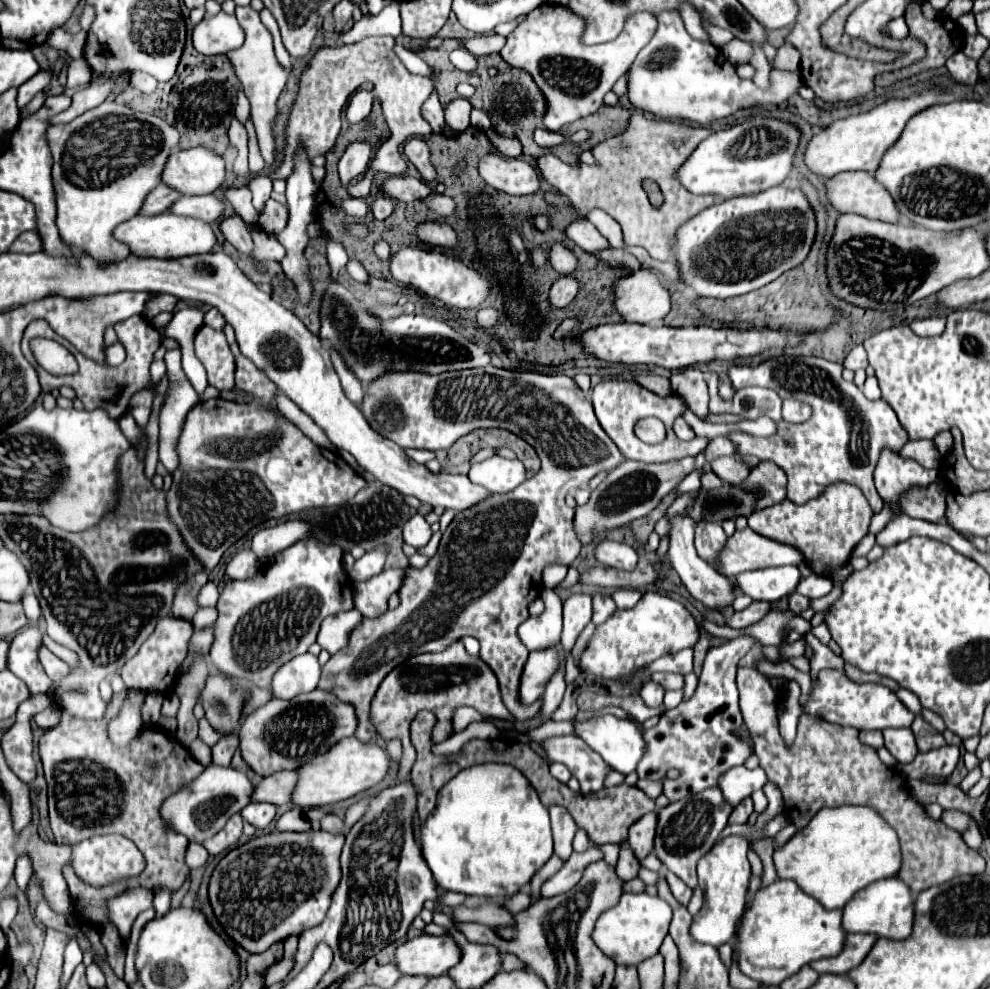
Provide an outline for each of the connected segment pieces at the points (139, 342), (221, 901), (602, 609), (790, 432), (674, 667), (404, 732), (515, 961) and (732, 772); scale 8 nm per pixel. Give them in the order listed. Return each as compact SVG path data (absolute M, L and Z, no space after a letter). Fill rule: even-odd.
M134 315L126 321L120 321L116 323L116 333L118 333L118 339L124 341L124 349L126 349L126 359L122 365L118 367L108 367L108 365L96 365L94 361L86 359L80 351L76 351L66 339L54 335L52 331L48 331L44 337L48 339L54 339L58 341L60 345L64 345L78 361L80 365L80 371L76 375L68 375L68 377L54 377L50 373L46 373L42 367L38 367L36 363L36 371L38 371L38 377L40 377L40 385L42 385L42 391L44 393L50 393L52 389L60 389L62 385L68 385L76 391L78 399L84 403L84 409L92 411L96 407L104 407L108 411L108 415L112 419L118 419L122 413L126 413L126 407L128 407L128 401L130 397L140 391L140 389L146 389L148 383L150 383L150 363L152 363L152 355L154 351L160 347L160 333L152 327L150 321L146 321L142 315ZM50 333L50 335L48 335ZM108 401L114 401L114 405L108 405Z
M280 831L254 837L248 843L232 849L214 869L210 879L210 905L234 943L248 949L250 953L262 953L270 945L284 941L290 935L300 935L304 929L320 925L324 921L332 893L340 883L340 851L344 845L344 835L334 835L326 831Z
M594 593L594 595L592 595L592 603L594 603L594 615L592 615L592 621L594 621L596 625L604 623L604 621L616 611L616 603L612 601L610 595Z
M780 355L766 359L758 365L732 365L728 369L728 379L734 387L734 391L750 385L768 387L774 389L780 399L798 399L812 407L812 415L808 421L800 425L792 425L788 421L776 423L776 433L770 437L756 437L744 431L732 431L728 433L728 439L736 445L736 453L740 455L756 455L760 461L772 461L778 463L786 475L788 475L788 499L796 505L802 505L810 499L816 499L830 483L852 483L860 487L860 491L868 497L868 503L872 505L874 513L882 511L882 497L876 493L872 473L876 467L876 461L880 457L882 447L890 447L894 451L902 449L902 445L908 441L908 433L904 433L904 427L900 421L896 421L896 413L892 413L890 405L882 399L870 401L862 395L862 391L854 385L842 379L842 365L820 359L820 357L790 357Z
M682 649L676 655L670 657L662 657L658 661L654 661L652 665L648 665L650 675L656 671L666 671L666 673L680 673L680 675L688 675L692 671L692 649Z
M462 641L452 643L448 649L440 653L424 653L410 657L396 669L388 673L388 677L380 683L380 689L376 691L376 697L372 699L372 725L376 727L376 733L384 739L400 739L402 741L402 761L398 769L398 779L404 781L410 775L412 763L414 763L414 747L410 743L410 723L420 709L430 709L436 717L436 725L432 729L432 743L442 743L452 735L452 717L458 707L474 707L484 719L510 719L512 715L508 709L504 709L504 703L500 699L498 681L492 669L480 659L466 653Z
M512 953L502 955L502 969L504 971L514 971L514 969L526 969L526 965Z
M742 765L736 769L728 769L728 773L722 773L718 787L722 789L722 793L730 805L738 805L744 797L750 797L752 791L762 789L766 785L766 781L768 779L766 779L766 773L762 767L750 771Z

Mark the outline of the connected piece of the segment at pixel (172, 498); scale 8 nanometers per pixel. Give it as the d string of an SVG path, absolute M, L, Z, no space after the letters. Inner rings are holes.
M206 399L196 403L188 411L182 435L178 437L178 459L178 469L172 473L172 487L166 491L166 509L192 555L204 565L204 571L212 571L232 543L266 519L284 517L302 509L344 505L367 485L342 457L314 445L290 419L282 421L276 413L258 409L256 401L232 403ZM264 489L268 491L268 505L264 505Z

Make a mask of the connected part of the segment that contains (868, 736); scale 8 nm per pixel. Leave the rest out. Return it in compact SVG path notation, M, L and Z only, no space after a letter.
M860 731L860 741L864 743L864 745L868 745L868 747L874 747L874 749L878 749L878 747L882 747L884 745L884 739L882 739L882 731Z

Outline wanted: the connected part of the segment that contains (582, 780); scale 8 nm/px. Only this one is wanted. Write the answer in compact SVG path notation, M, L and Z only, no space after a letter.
M574 735L550 737L542 743L548 761L564 763L578 779L582 793L596 793L604 787L606 775L612 771L582 739Z

